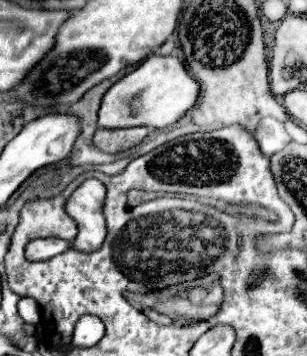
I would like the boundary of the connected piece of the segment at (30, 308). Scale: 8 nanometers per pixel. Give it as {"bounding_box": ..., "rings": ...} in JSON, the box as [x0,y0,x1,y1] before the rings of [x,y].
{"bounding_box":[18,297,41,326],"rings":[[[22,297],[18,301],[18,313],[28,324],[35,326],[41,321],[41,309],[32,297]]]}

